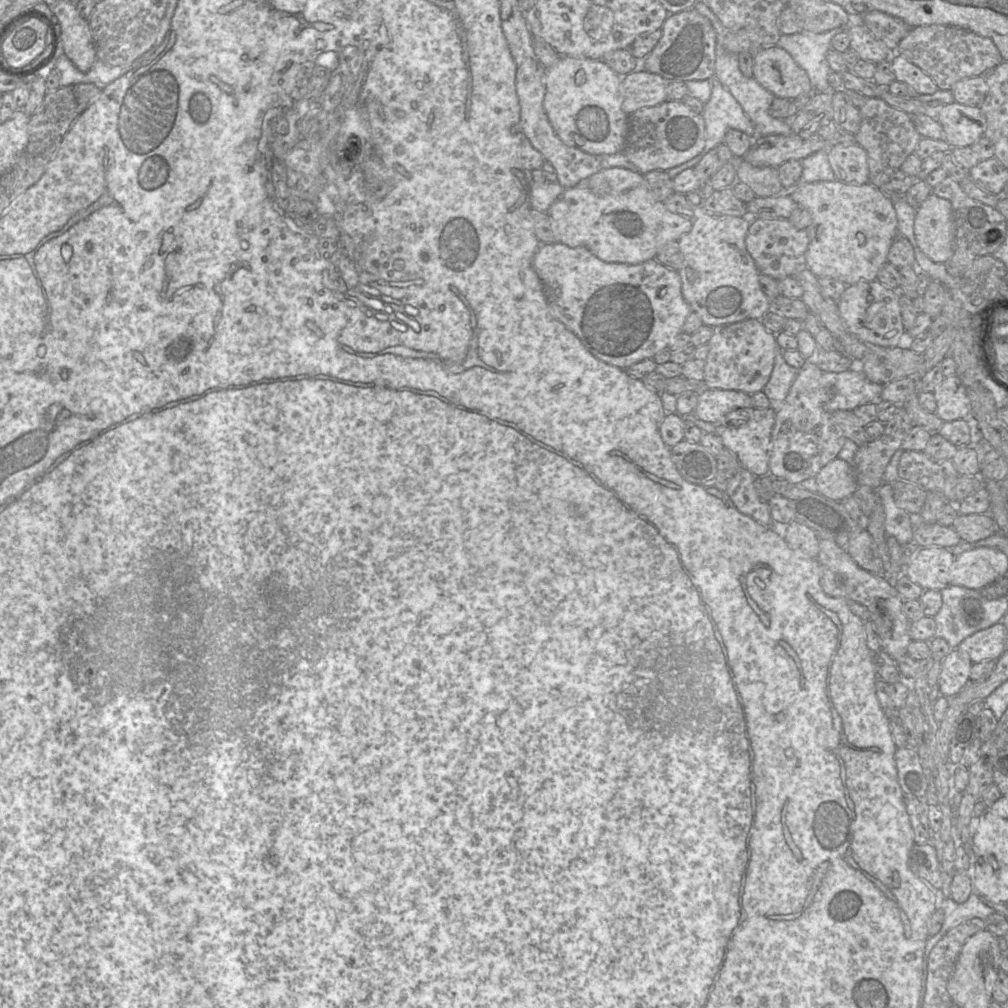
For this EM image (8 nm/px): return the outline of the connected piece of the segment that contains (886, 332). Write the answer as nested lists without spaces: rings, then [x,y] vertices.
[[[860,280],[847,285],[837,301],[839,314],[847,329],[867,345],[896,347],[906,342],[906,331],[902,323],[899,291],[873,281]]]

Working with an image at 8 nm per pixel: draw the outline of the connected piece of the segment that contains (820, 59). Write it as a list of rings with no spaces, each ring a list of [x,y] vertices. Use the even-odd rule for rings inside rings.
[[[843,25],[822,33],[802,31],[796,34],[781,34],[776,45],[786,50],[806,71],[814,92],[831,94],[834,90],[828,82],[830,67],[826,58],[827,52],[832,48],[832,38],[842,31],[847,31],[849,26]]]

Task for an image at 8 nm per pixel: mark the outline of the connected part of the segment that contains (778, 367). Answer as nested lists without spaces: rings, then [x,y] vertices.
[[[777,344],[777,351],[774,360],[774,367],[768,383],[763,389],[767,396],[770,407],[779,411],[789,393],[799,369],[790,366],[783,358],[783,350]]]

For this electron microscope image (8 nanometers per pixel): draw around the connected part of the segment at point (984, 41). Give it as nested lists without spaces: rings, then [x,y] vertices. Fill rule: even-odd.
[[[928,25],[912,28],[896,49],[896,54],[920,68],[939,90],[950,91],[958,81],[981,76],[988,69],[995,69],[1003,62],[1002,56],[989,38],[952,26]]]

